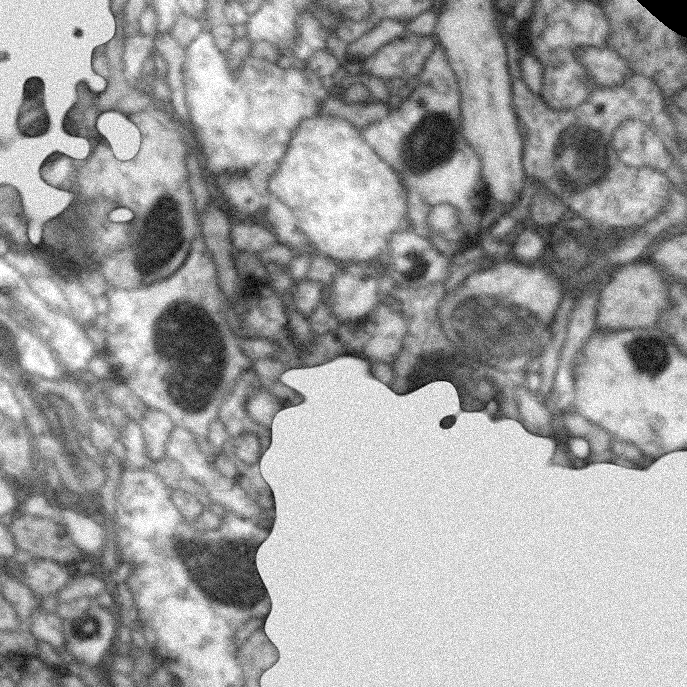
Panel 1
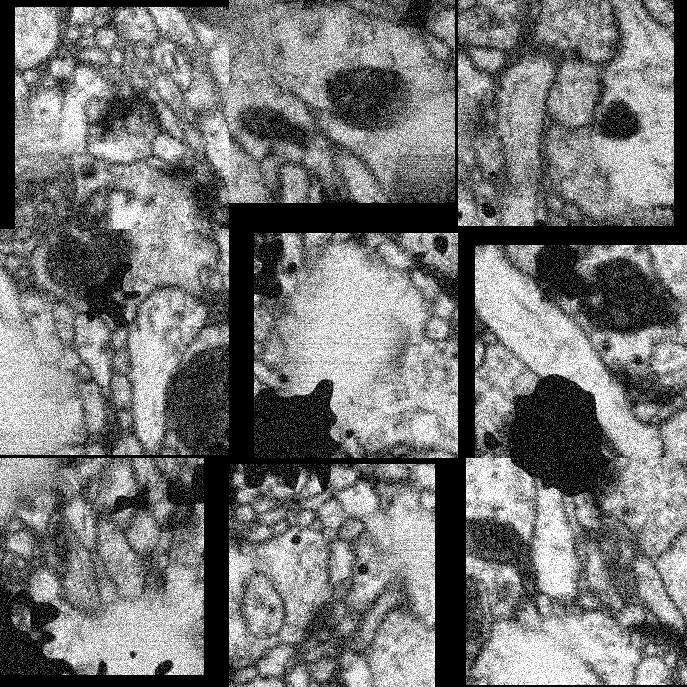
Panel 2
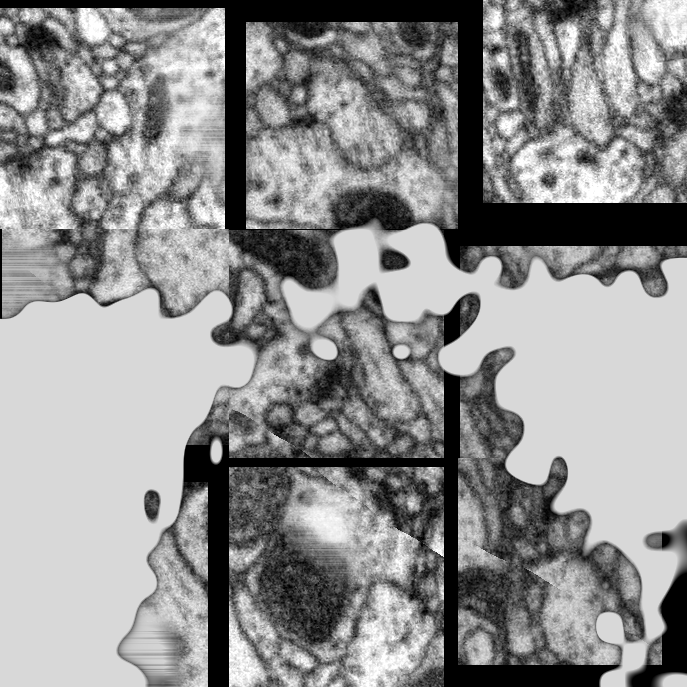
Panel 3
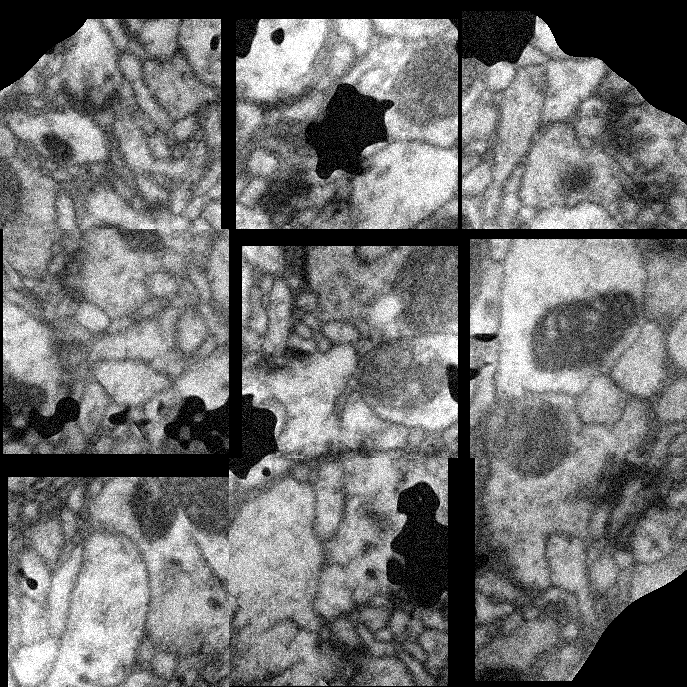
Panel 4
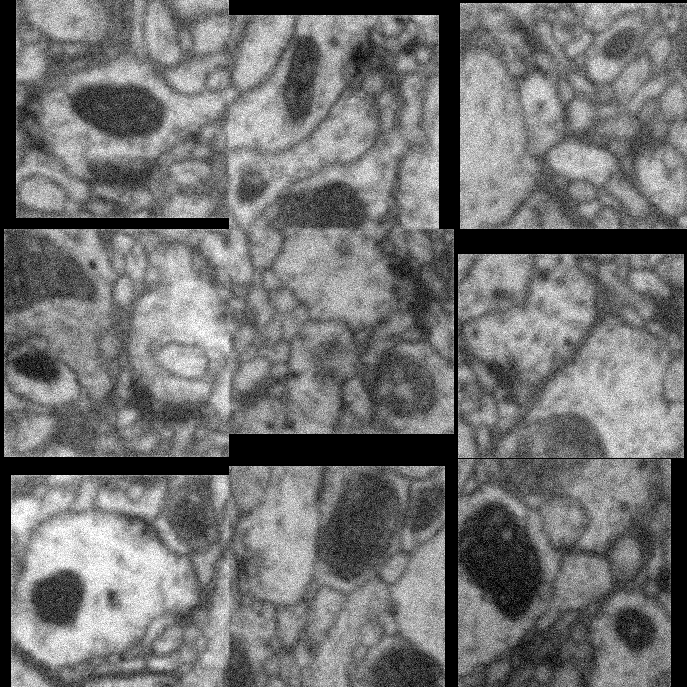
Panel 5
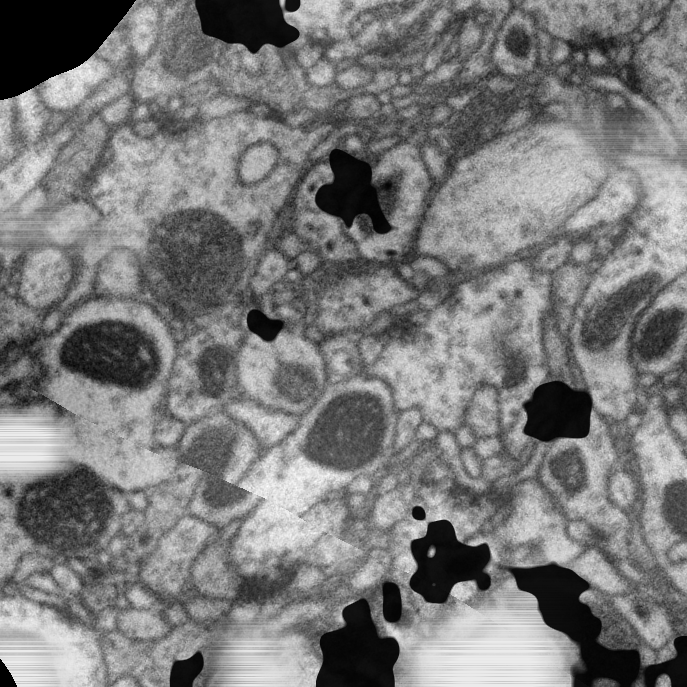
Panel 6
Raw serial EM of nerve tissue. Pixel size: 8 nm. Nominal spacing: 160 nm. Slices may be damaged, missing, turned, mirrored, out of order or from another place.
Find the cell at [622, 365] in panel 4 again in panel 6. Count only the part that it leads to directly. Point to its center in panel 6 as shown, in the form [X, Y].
[47, 274]

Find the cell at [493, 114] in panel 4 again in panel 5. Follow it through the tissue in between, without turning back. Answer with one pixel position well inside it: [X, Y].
[291, 621]

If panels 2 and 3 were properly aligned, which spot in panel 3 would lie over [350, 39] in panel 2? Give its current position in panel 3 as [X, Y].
[341, 150]

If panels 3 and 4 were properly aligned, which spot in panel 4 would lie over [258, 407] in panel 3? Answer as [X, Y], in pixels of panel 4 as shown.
[338, 407]

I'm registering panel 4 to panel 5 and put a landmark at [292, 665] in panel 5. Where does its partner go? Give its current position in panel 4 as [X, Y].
[484, 113]

